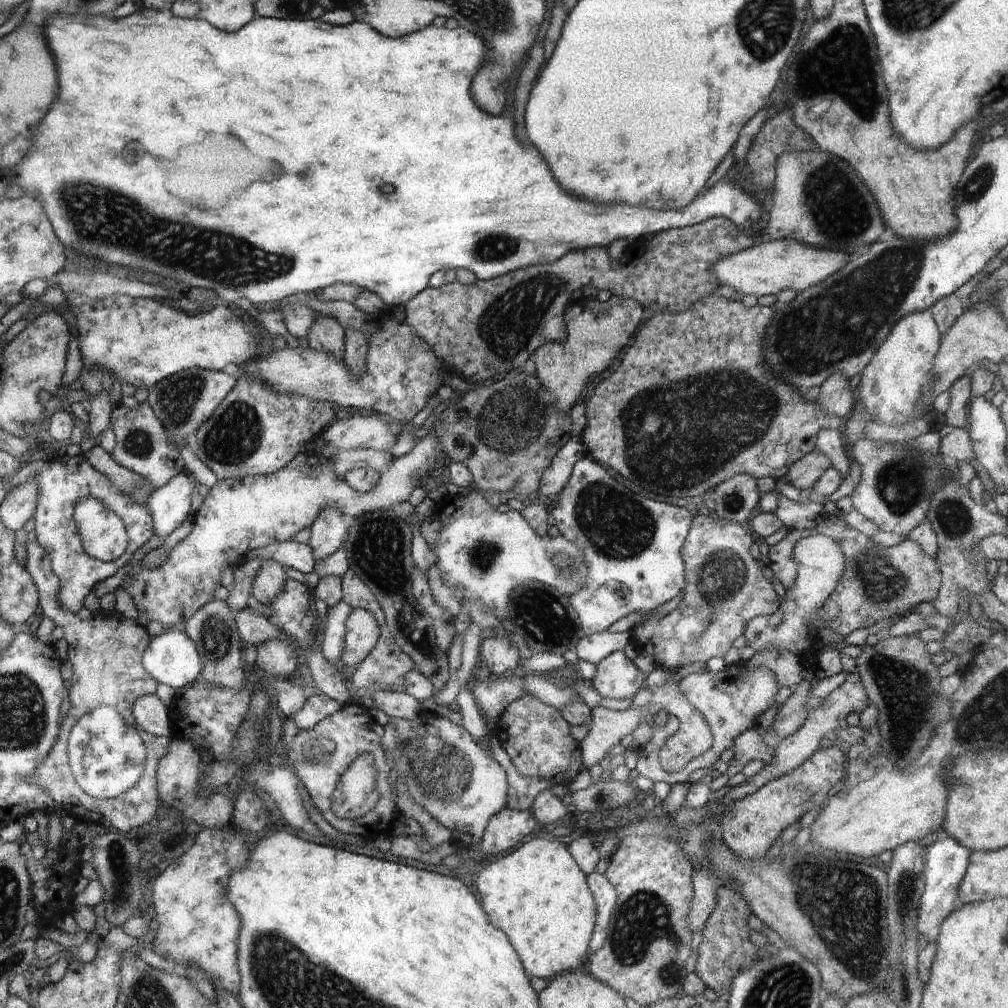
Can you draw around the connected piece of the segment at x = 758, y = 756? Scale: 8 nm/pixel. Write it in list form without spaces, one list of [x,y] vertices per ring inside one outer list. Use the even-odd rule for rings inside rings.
[[[755,728],[739,734],[730,750],[734,751],[734,756],[729,762],[731,772],[742,771],[744,766],[752,760],[760,760],[765,765],[770,764],[775,752],[763,742],[762,734],[758,733]]]

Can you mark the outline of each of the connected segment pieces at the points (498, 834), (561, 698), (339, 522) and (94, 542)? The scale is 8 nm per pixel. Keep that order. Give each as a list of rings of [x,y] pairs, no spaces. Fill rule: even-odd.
[[[532,807],[526,810],[502,809],[488,821],[488,826],[479,844],[479,851],[483,860],[492,860],[501,856],[508,848],[516,846],[534,832],[537,820]]]
[[[525,672],[524,688],[526,688],[526,695],[537,698],[540,702],[562,710],[568,702],[576,702],[580,700],[583,702],[582,696],[574,690],[574,686],[566,686],[561,688],[560,685],[555,685],[552,680],[546,678],[544,675]]]
[[[332,506],[320,510],[320,514],[316,516],[316,522],[312,522],[310,526],[311,537],[308,542],[308,546],[314,552],[316,562],[332,556],[341,548],[350,520],[350,517],[346,517]]]
[[[96,498],[76,502],[74,520],[82,547],[91,557],[108,563],[125,553],[129,536],[124,523]]]

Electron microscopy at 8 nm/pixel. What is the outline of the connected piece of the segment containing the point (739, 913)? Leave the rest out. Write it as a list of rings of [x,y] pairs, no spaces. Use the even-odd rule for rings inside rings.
[[[724,884],[716,890],[716,908],[706,921],[702,931],[704,942],[698,948],[695,973],[702,979],[706,987],[712,988],[716,994],[729,993],[732,990],[732,980],[738,972],[750,970],[754,962],[761,959],[763,950],[755,946],[750,940],[748,918],[752,910],[739,894]]]

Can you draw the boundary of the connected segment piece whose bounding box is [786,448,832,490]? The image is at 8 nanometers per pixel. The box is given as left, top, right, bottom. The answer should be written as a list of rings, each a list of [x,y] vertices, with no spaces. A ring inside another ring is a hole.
[[[816,448],[803,456],[798,462],[793,462],[792,466],[788,467],[786,478],[798,490],[813,488],[828,468],[832,468],[832,460],[828,458],[828,454],[824,454]]]

